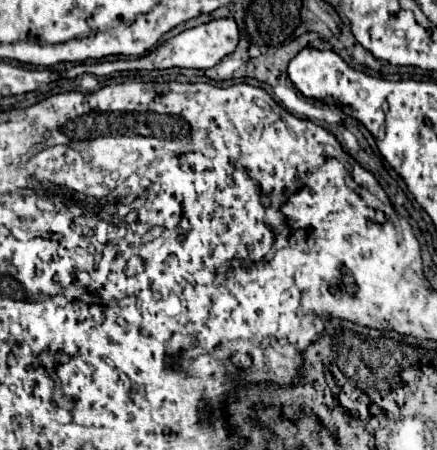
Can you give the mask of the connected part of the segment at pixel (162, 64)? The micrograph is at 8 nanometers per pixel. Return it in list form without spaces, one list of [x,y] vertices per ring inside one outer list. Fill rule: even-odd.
[[[232,18],[224,20],[212,20],[208,24],[200,24],[196,28],[184,30],[178,36],[170,38],[168,42],[160,44],[156,50],[152,50],[146,56],[140,58],[128,58],[128,60],[106,60],[106,62],[94,62],[94,64],[78,64],[70,70],[70,78],[76,78],[80,74],[93,74],[94,76],[110,76],[115,72],[136,70],[164,70],[168,68],[194,68],[194,70],[208,70],[216,66],[226,54],[230,54],[238,44],[238,26]]]

